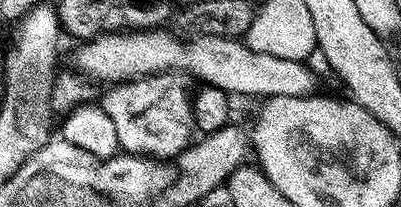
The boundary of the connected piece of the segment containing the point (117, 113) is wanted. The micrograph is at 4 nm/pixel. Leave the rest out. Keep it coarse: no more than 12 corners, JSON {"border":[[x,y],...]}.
{"border":[[187,74],[107,88],[127,154],[176,159],[195,140]]}

